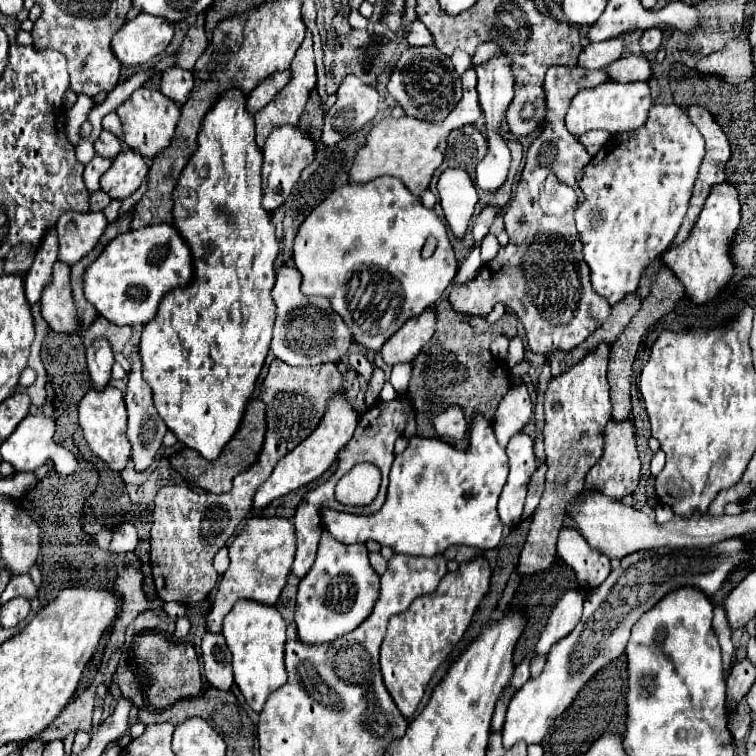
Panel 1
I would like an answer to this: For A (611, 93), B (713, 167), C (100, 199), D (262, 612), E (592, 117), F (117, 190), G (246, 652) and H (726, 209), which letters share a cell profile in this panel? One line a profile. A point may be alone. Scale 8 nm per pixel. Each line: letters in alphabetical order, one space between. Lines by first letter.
A E
B
C
D G
F
H

